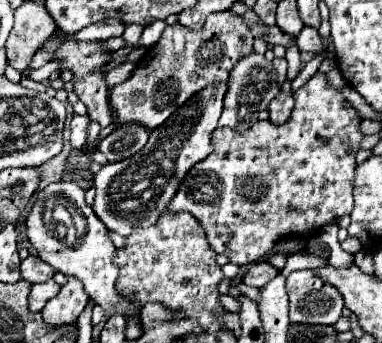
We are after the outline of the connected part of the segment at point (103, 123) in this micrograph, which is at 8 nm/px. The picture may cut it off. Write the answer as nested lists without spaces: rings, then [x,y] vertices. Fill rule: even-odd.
[[[66,41],[54,55],[54,59],[62,61],[62,69],[72,69],[74,71],[74,91],[78,95],[78,99],[88,107],[88,117],[96,123],[100,123],[100,127],[108,127],[112,123],[112,111],[110,111],[110,103],[108,103],[108,85],[104,81],[104,73],[100,73],[98,69],[110,61],[110,51],[106,51],[100,41]]]

